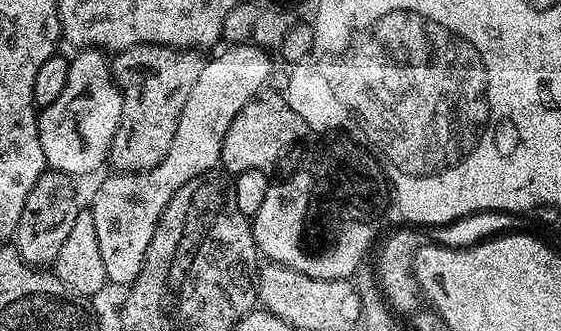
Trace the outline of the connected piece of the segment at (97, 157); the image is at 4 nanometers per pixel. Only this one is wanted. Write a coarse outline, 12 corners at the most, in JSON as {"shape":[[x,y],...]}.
{"shape":[[104,52],[69,61],[37,121],[48,166],[108,162],[123,95]]}

